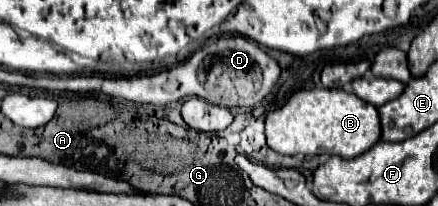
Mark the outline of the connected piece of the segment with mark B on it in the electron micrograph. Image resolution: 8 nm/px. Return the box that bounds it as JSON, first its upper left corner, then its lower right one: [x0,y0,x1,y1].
[265,88,381,158]

